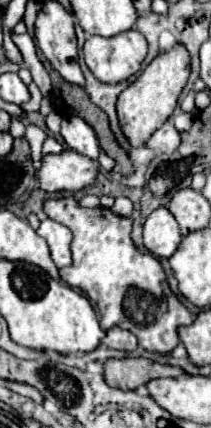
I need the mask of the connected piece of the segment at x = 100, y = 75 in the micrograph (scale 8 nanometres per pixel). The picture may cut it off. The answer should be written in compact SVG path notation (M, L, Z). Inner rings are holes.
M130 29L114 37L92 35L84 43L84 61L102 83L120 83L140 71L146 57L146 39Z

